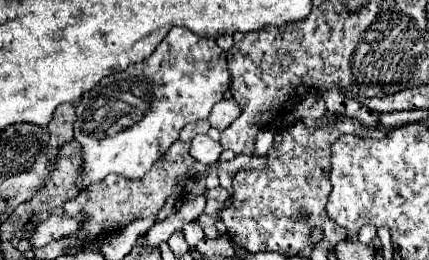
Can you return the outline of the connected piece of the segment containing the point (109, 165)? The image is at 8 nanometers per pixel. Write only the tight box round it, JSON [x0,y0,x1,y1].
[75,27,231,189]

